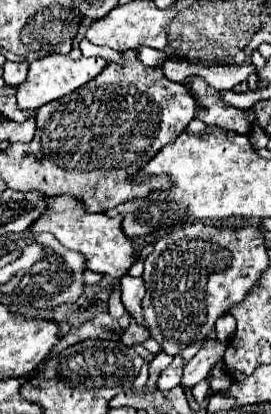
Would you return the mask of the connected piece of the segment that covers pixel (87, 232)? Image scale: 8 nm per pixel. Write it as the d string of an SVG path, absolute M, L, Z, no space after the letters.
M53 197L45 199L49 205L49 213L41 217L41 221L35 221L29 229L35 233L49 231L55 235L55 239L73 251L79 251L85 257L85 267L95 273L107 273L111 277L123 277L129 267L133 265L135 249L131 245L131 239L127 239L121 231L121 219L123 217L107 217L105 213L87 213L83 209L83 203L73 197Z

